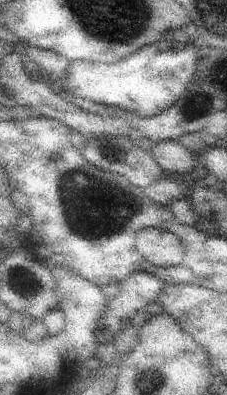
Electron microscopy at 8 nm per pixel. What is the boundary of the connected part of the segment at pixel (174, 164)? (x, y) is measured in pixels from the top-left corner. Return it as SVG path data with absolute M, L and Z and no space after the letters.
M161 141L151 151L152 157L164 171L170 173L190 173L203 160L201 154L190 151L179 141Z

